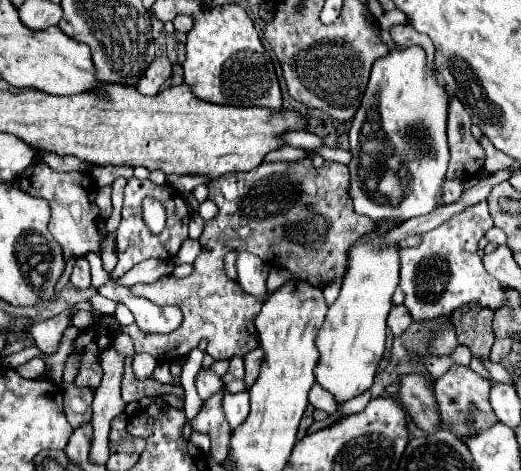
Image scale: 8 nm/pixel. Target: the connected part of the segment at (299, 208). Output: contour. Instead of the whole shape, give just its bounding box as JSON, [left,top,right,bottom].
[122,157,374,361]

